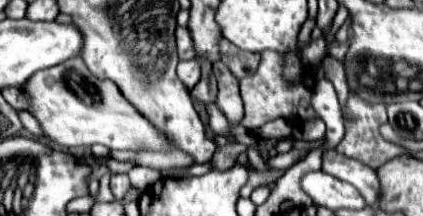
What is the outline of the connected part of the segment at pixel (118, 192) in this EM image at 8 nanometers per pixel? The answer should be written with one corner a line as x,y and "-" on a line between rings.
116,174
116,176
112,176
112,178
110,178
110,188
112,188
112,194
114,194
118,200
124,198
124,194
126,194
128,188
130,188
128,176
126,176
126,174

